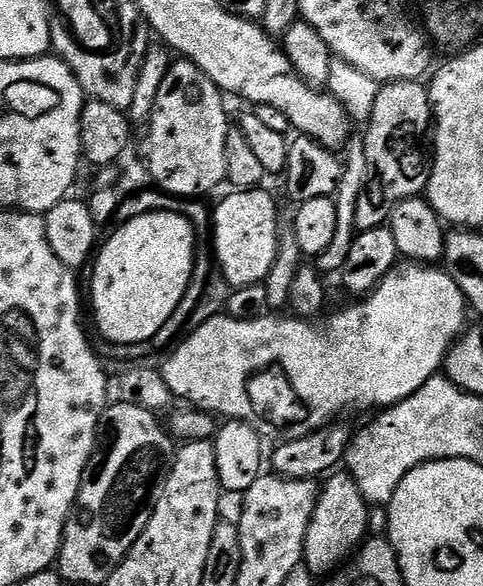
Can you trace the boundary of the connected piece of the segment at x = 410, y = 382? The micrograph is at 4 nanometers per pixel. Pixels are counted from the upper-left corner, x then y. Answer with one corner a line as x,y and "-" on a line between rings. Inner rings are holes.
398,263
394,265
393,270
377,284
376,289
372,293
368,294
364,299
354,301
357,301
354,305
349,305
346,309
341,309
338,313
331,314
326,321
321,321
322,319
302,319
297,315
292,315
293,317
266,315
256,317
250,321
240,321
228,315
211,319
207,323
197,326
197,330
194,333
184,338
168,354
170,357
165,361
165,374
163,374
165,385
174,398
182,397
185,400
182,402
188,403
190,406
196,407
210,415
222,413
222,418
225,419
248,421
256,423
258,426
270,425
278,433
278,438
294,441
300,437
307,436
314,429
324,429
326,425
336,422
340,418
337,416
344,409
351,408
352,405
358,405
361,409
369,409
374,405
374,410
380,411
388,409
390,405
398,405
401,400
405,400
413,392
419,391
429,379
438,376
442,372
445,356
448,355
453,342
461,336
467,325
467,320
465,321
467,302
465,296
459,291
455,279
449,276
444,268
430,267
425,263

